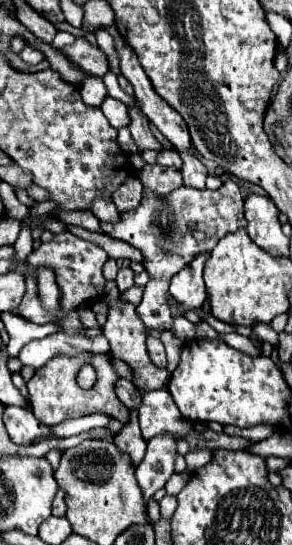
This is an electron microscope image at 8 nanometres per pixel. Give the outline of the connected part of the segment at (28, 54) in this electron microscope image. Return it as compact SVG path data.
M27 45L27 47L21 51L21 57L23 57L27 63L35 65L35 63L39 63L39 61L45 59L45 53L41 53L41 49L37 49L37 47L29 47L29 45Z

